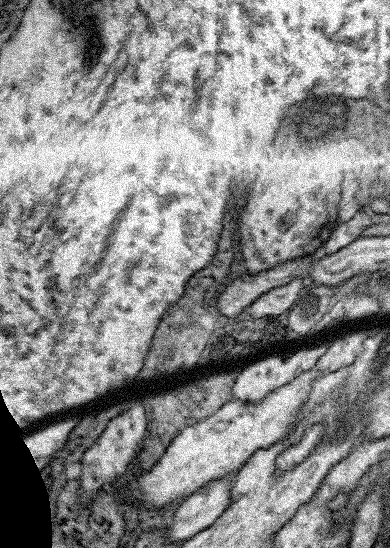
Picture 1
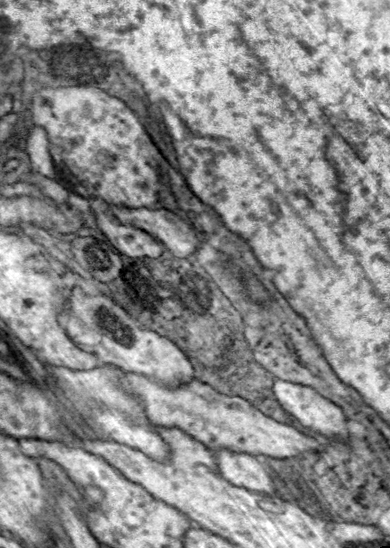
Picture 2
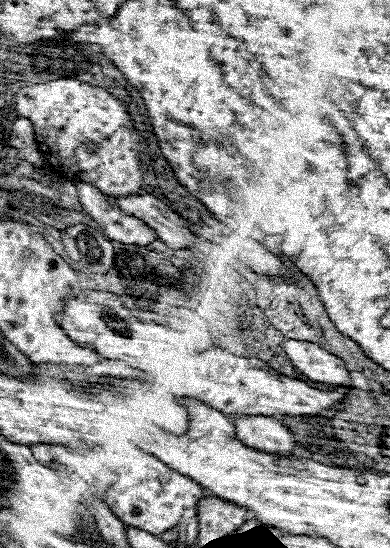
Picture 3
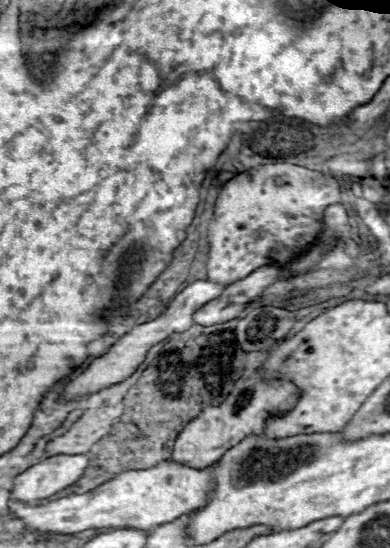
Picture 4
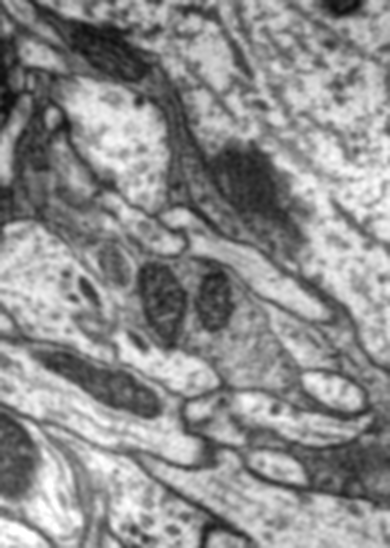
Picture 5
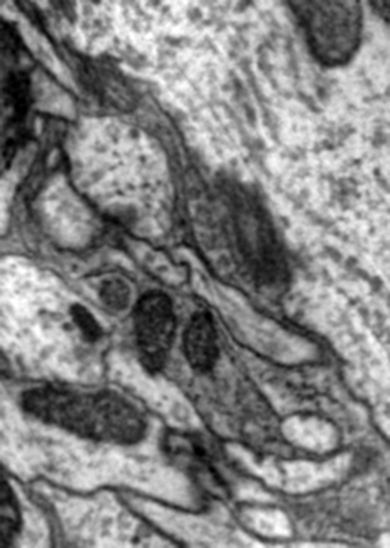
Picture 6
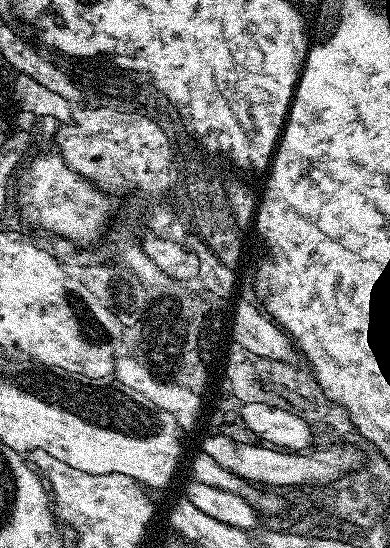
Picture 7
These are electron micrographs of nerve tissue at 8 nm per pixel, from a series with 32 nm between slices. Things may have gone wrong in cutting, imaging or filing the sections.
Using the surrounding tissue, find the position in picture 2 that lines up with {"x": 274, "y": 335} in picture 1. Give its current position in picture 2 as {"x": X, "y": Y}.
{"x": 139, "y": 277}

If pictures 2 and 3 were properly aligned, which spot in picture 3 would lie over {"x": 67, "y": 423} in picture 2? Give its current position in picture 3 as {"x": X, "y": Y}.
{"x": 73, "y": 424}

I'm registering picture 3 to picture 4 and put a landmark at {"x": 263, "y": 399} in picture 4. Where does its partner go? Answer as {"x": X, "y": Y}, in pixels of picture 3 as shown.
{"x": 95, "y": 325}

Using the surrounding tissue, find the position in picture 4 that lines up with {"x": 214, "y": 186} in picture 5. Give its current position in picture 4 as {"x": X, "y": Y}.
{"x": 164, "y": 268}

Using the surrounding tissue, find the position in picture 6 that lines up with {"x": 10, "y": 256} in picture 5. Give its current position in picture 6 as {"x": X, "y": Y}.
{"x": 2, "y": 290}

